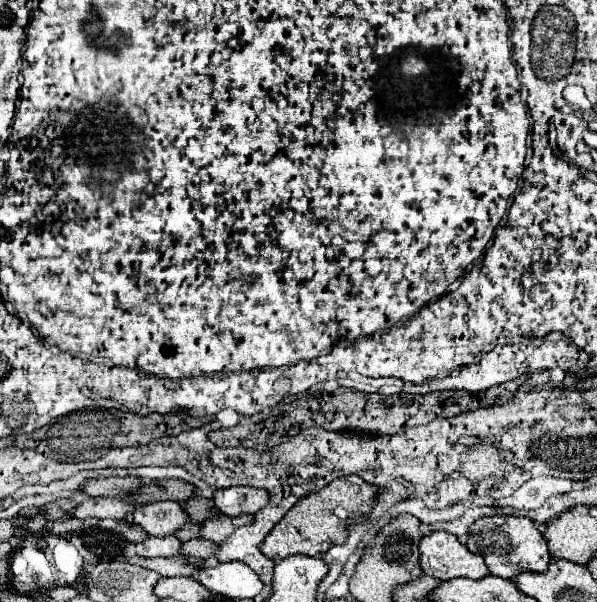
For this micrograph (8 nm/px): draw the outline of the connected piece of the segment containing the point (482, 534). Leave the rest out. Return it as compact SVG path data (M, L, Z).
M483 516L473 522L467 534L465 546L473 552L483 556L485 566L493 576L513 580L517 572L531 570L531 572L543 572L543 568L549 564L549 552L547 542L541 536L541 532L533 526L533 522L525 516Z

